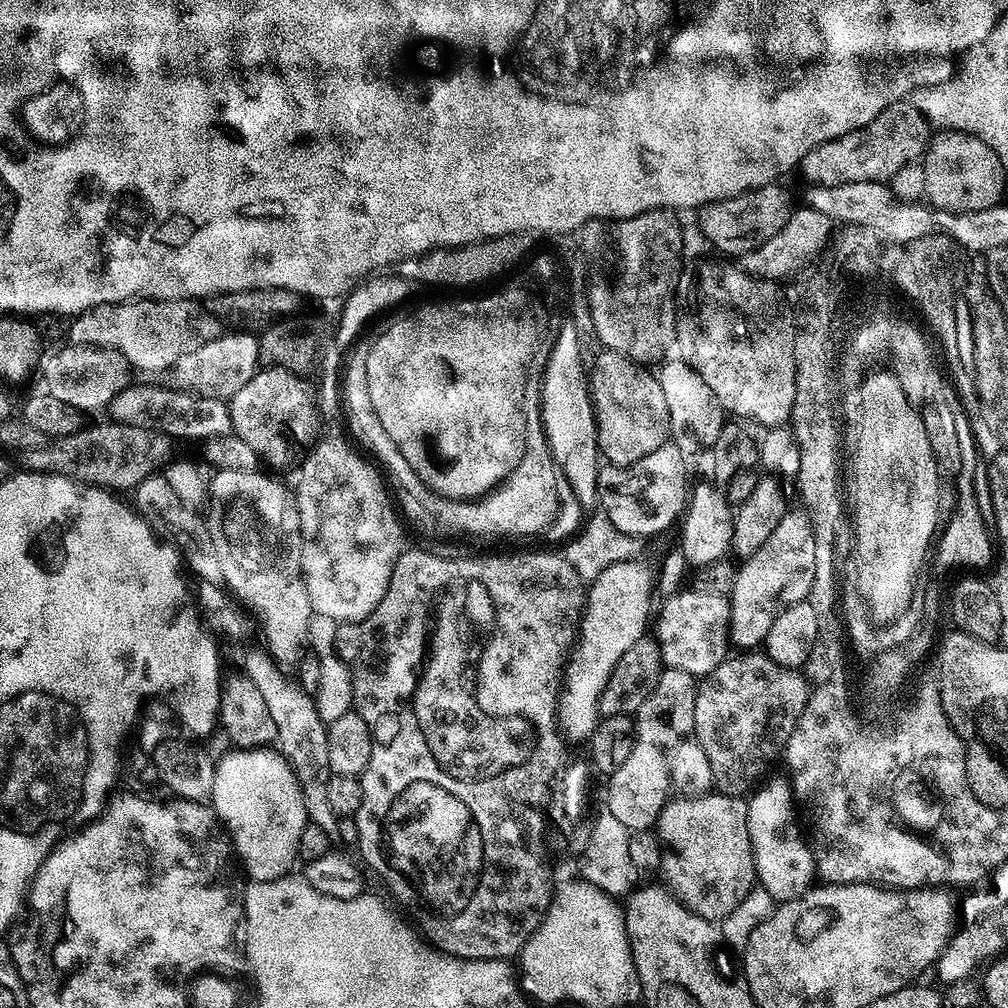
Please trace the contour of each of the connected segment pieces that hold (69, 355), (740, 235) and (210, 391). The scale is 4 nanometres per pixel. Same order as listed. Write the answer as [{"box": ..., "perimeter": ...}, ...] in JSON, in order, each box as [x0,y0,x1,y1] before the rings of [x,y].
[{"box":[43,344,134,414],"perimeter":[[[85,344],[64,346],[61,352],[45,359],[43,387],[54,398],[66,402],[66,406],[74,406],[81,414],[88,414],[95,408],[107,409],[108,403],[128,385],[133,383],[134,372],[125,356],[105,348],[95,348]]]},{"box":[698,183,793,258],"perimeter":[[[779,183],[767,184],[761,188],[750,188],[734,198],[726,198],[718,202],[710,202],[699,209],[698,223],[702,234],[712,243],[713,249],[718,253],[725,252],[728,256],[739,258],[750,250],[762,246],[782,226],[786,226],[793,205],[788,202],[788,196],[780,189]]]},{"box":[170,330,261,402],"perimeter":[[[232,330],[206,342],[206,346],[198,346],[194,354],[178,358],[170,370],[170,376],[176,379],[173,380],[175,387],[183,388],[186,392],[228,402],[234,394],[238,394],[238,390],[242,390],[242,386],[246,386],[246,382],[250,382],[250,378],[254,378],[261,364],[259,339],[251,332]]]}]

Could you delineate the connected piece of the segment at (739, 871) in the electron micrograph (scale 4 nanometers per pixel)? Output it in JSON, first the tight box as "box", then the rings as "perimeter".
{"box":[654,794,757,922],"perimeter":[[[705,794],[703,796],[686,796],[679,800],[671,800],[662,810],[662,814],[656,819],[654,825],[655,831],[660,837],[660,843],[664,845],[666,851],[664,853],[664,862],[662,865],[663,883],[669,892],[690,909],[694,914],[698,914],[702,918],[713,922],[719,922],[730,914],[730,910],[734,910],[734,906],[738,906],[738,902],[742,902],[742,898],[746,898],[746,894],[750,894],[750,890],[757,887],[756,879],[756,862],[752,853],[752,842],[750,840],[750,830],[748,829],[748,800],[739,796],[721,796],[719,794]]]}

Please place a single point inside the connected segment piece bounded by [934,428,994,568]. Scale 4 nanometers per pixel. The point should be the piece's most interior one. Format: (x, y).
(964, 543)

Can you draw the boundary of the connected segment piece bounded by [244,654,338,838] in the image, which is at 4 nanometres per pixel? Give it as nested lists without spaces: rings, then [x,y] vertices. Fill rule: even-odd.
[[[267,654],[250,657],[244,666],[248,669],[247,679],[255,683],[258,690],[262,690],[270,718],[274,718],[275,747],[293,774],[309,821],[323,830],[329,838],[335,837],[338,817],[334,810],[330,810],[330,802],[326,798],[328,779],[333,776],[330,770],[328,729],[316,713],[315,699],[310,695],[309,689],[307,692],[302,685],[295,684],[290,677],[284,676],[285,669]]]

